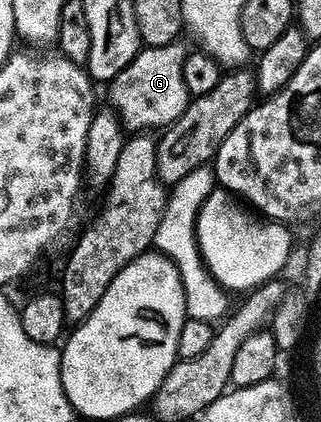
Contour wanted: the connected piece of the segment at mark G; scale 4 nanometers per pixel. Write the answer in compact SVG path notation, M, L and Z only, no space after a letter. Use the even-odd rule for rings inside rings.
M182 44L144 48L136 60L132 60L132 64L128 64L128 68L124 68L124 72L120 72L120 76L109 83L113 113L117 114L119 122L127 131L162 132L184 116L192 101L184 84L187 53L187 47L182 47Z

